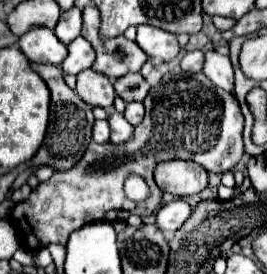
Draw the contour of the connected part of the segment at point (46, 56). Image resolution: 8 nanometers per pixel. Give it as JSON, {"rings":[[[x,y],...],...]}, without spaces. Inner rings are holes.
{"rings":[[[34,27],[32,31],[24,33],[18,41],[18,47],[32,63],[60,65],[68,53],[66,45],[48,27]]]}

